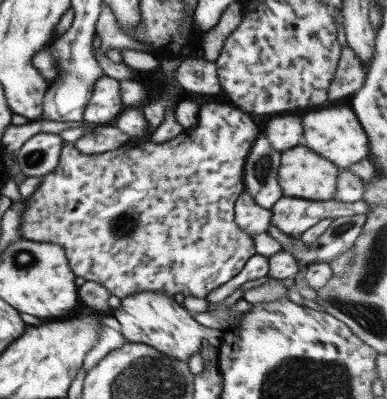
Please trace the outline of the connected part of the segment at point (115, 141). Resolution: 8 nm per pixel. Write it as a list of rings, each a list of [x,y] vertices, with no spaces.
[[[92,125],[88,126],[88,130],[73,144],[80,152],[95,155],[118,148],[129,139],[126,133],[115,127]]]

